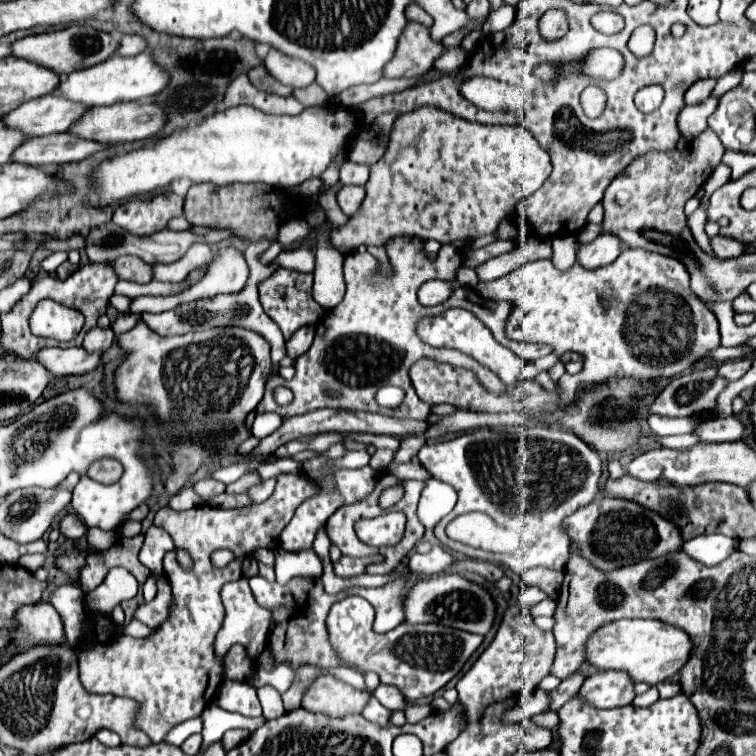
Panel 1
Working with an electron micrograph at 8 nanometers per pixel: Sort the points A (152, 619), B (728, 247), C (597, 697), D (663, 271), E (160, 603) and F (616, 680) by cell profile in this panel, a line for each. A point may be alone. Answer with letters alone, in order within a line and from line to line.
A E
B
C F
D

